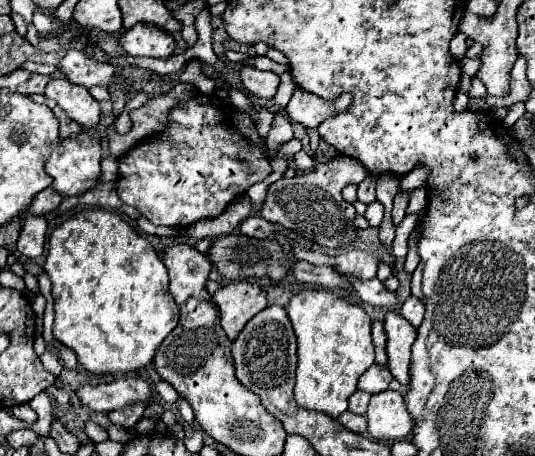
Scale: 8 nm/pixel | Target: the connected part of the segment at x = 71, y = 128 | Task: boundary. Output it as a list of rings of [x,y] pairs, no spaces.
[[[58,105],[52,109],[52,113],[56,115],[56,119],[58,119],[58,115],[60,115],[60,119],[58,119],[58,123],[60,123],[60,137],[62,139],[66,139],[66,137],[70,137],[70,135],[76,135],[76,133],[80,133],[82,131],[82,127],[74,121],[74,119],[70,119]]]

